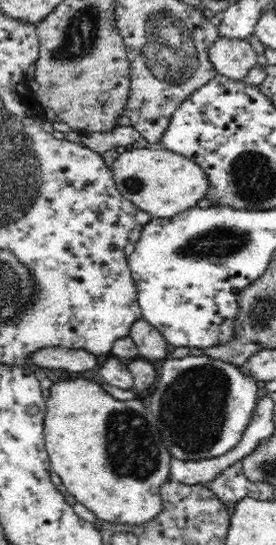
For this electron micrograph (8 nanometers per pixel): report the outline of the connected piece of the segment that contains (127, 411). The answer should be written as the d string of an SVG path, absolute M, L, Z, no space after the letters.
M71 377L52 382L49 388L50 397L46 401L46 415L43 417L43 435L45 436L45 448L47 449L51 471L55 471L61 478L62 484L68 493L75 497L78 503L84 505L88 510L94 512L102 522L124 522L124 524L143 524L157 516L161 510L161 497L159 487L170 480L170 462L173 458L163 443L159 432L157 421L149 410L139 401L117 401L106 392L96 380L84 377Z

